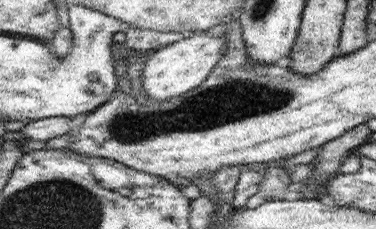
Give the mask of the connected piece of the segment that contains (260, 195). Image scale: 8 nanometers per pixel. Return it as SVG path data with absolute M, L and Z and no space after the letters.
M283 159L267 163L263 180L260 181L258 192L249 198L247 209L255 209L260 204L282 200L292 184L293 168L283 166Z

